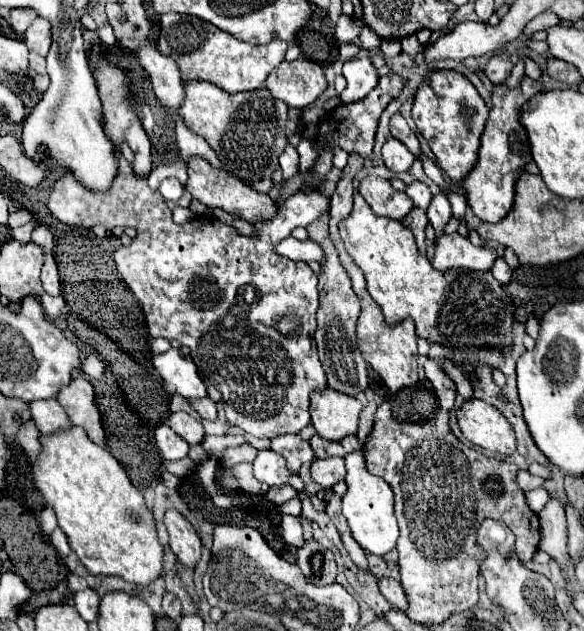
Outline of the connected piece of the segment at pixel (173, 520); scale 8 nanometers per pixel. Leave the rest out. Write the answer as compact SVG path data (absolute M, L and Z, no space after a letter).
M170 512L164 522L166 522L168 534L170 534L172 552L176 554L176 558L180 560L180 564L184 568L196 570L196 566L200 562L200 554L202 554L202 540L200 540L198 532L178 512Z

